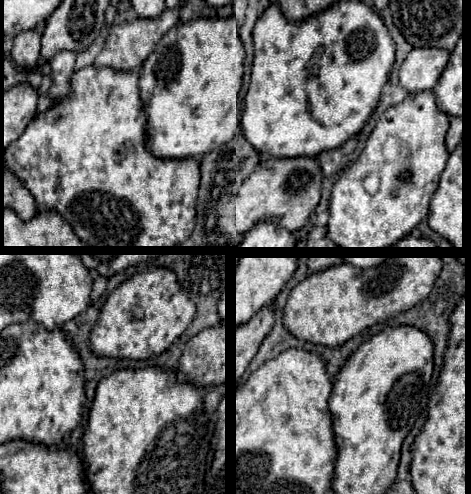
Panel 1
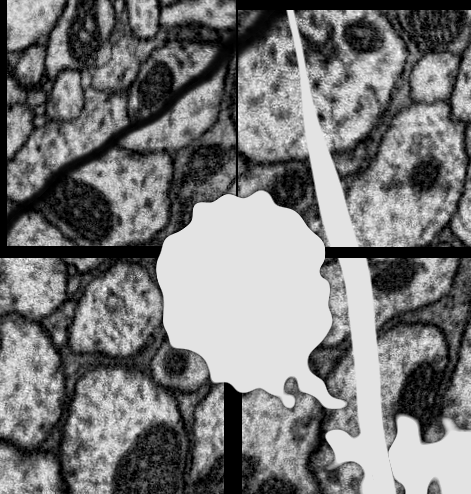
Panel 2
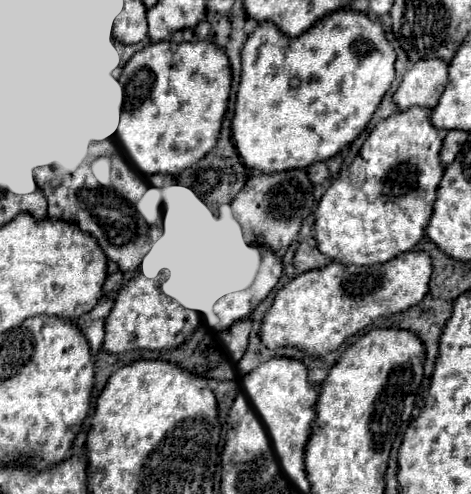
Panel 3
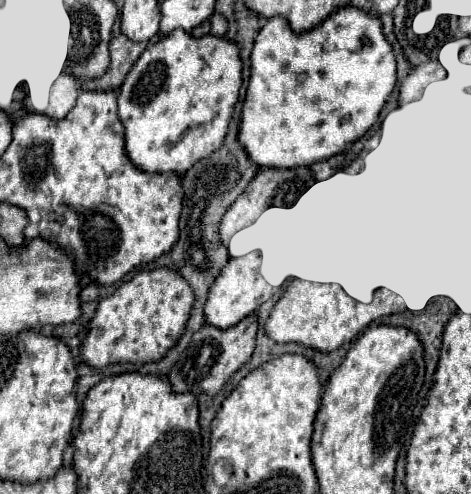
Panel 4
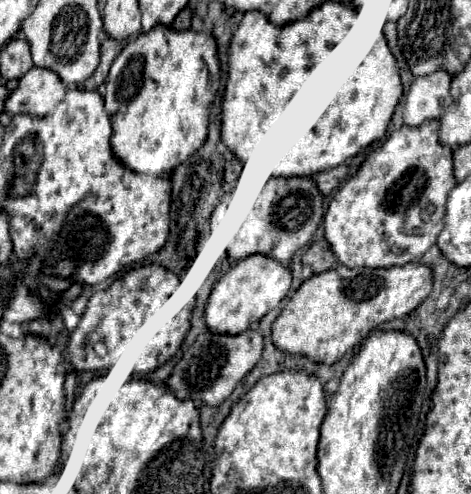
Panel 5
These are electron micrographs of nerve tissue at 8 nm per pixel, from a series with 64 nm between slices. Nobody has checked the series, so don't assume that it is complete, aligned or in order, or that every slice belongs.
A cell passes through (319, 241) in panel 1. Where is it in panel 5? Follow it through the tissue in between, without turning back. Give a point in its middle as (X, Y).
(320, 257)

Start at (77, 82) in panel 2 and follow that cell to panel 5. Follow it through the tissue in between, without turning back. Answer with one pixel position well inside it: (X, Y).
(41, 92)

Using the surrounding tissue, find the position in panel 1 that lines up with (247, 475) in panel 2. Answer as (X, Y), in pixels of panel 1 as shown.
(254, 476)

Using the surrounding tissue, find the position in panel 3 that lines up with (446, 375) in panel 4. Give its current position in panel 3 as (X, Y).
(439, 379)

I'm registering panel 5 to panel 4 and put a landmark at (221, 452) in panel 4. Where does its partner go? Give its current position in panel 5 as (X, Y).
(231, 458)

